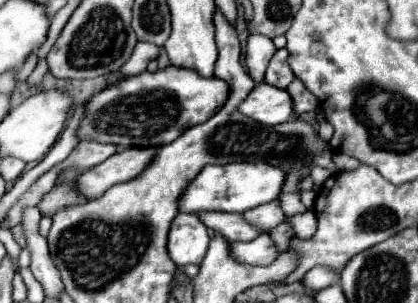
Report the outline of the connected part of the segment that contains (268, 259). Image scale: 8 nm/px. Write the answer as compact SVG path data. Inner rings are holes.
M258 235L254 241L246 243L232 241L230 249L234 259L238 259L244 265L270 265L278 257L276 247L268 235Z

